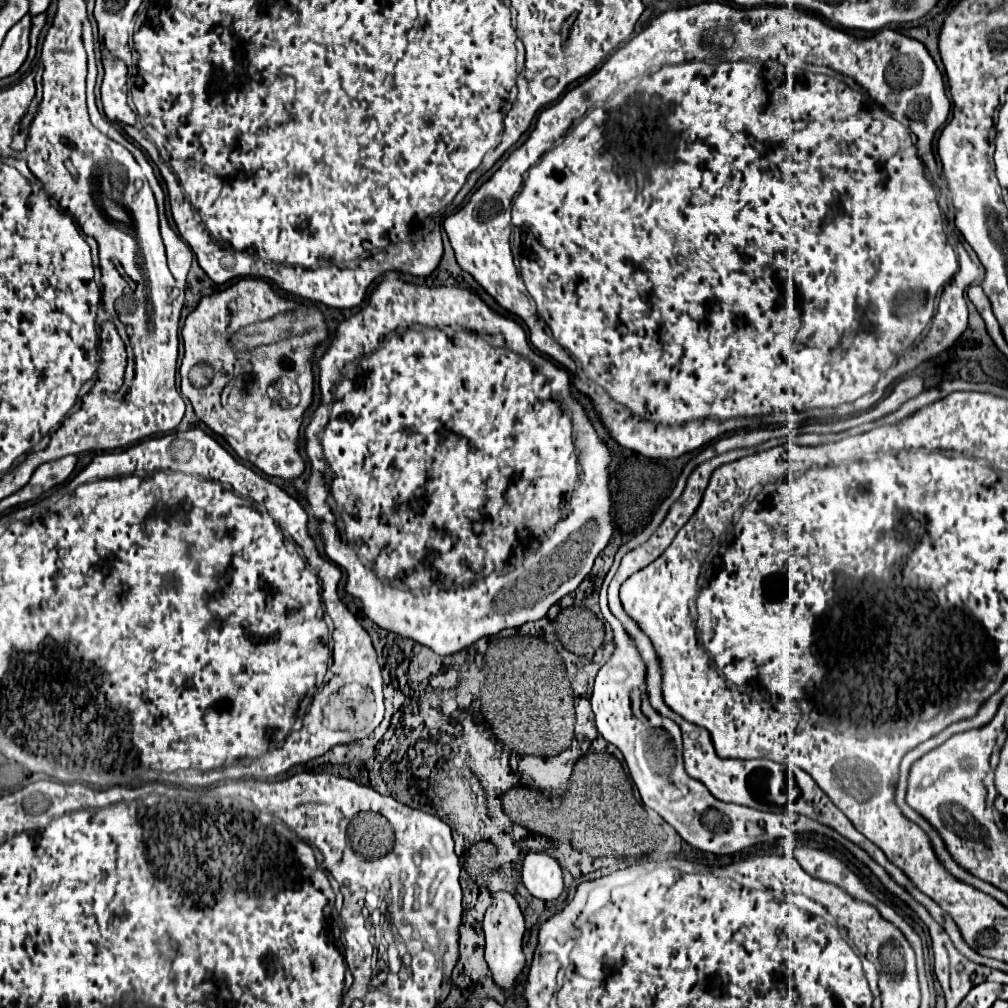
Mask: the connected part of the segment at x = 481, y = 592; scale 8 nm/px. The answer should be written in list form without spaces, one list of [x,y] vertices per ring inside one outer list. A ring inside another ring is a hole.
[[[384,274],[384,280],[368,298],[366,308],[362,308],[356,316],[348,318],[338,326],[336,338],[332,340],[326,354],[320,358],[318,366],[320,390],[324,398],[322,406],[314,414],[312,424],[304,431],[305,453],[311,464],[306,498],[310,507],[309,512],[319,521],[322,528],[326,556],[348,572],[346,592],[364,604],[364,612],[372,622],[376,622],[384,630],[412,638],[418,644],[432,648],[440,656],[448,656],[464,648],[470,648],[482,636],[498,634],[504,628],[518,628],[526,622],[544,618],[552,604],[556,604],[566,594],[574,592],[578,584],[590,574],[596,556],[604,550],[612,536],[610,520],[612,502],[608,494],[610,452],[606,444],[598,438],[596,430],[590,426],[590,420],[584,414],[582,406],[578,406],[578,402],[570,396],[568,372],[536,354],[528,346],[526,334],[520,324],[496,314],[476,294],[468,292],[466,288],[414,286],[410,282],[402,282],[396,274]],[[572,424],[576,424],[578,446],[574,444]],[[576,452],[580,452],[580,476]],[[329,495],[336,504],[334,508],[328,506]]]

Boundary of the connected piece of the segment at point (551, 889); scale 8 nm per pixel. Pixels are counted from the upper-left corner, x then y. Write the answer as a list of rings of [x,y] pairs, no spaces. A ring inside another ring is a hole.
[[[526,854],[522,866],[522,882],[534,898],[544,902],[556,900],[564,890],[562,868],[548,854]]]

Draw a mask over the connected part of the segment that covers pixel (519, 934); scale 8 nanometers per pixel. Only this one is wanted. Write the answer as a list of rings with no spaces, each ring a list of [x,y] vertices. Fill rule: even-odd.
[[[500,892],[494,894],[494,902],[492,906],[486,910],[484,916],[484,934],[486,934],[486,962],[492,974],[492,980],[502,988],[502,992],[506,996],[514,994],[514,986],[518,976],[524,970],[526,964],[526,956],[522,952],[522,938],[524,938],[526,926],[524,926],[524,916],[520,912],[518,902],[514,900],[512,894],[508,892]]]

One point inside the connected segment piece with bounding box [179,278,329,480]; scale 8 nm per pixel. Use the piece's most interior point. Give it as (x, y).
(235, 405)

